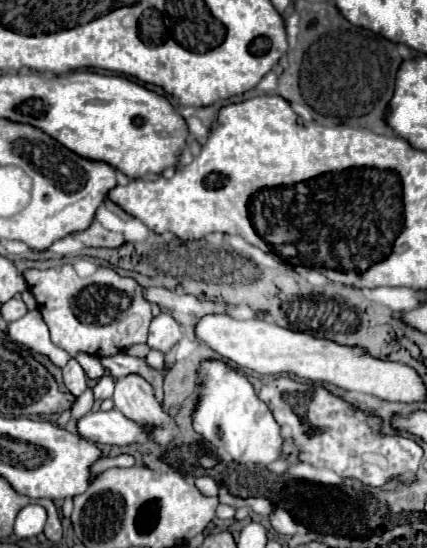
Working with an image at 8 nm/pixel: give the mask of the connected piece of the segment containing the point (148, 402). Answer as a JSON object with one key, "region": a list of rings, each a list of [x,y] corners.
{"region":[[[129,374],[115,382],[113,404],[115,410],[129,420],[157,424],[157,428],[161,428],[161,432],[157,432],[157,444],[165,446],[177,434],[177,424],[163,412],[161,404],[155,400],[151,384],[139,374]]]}

